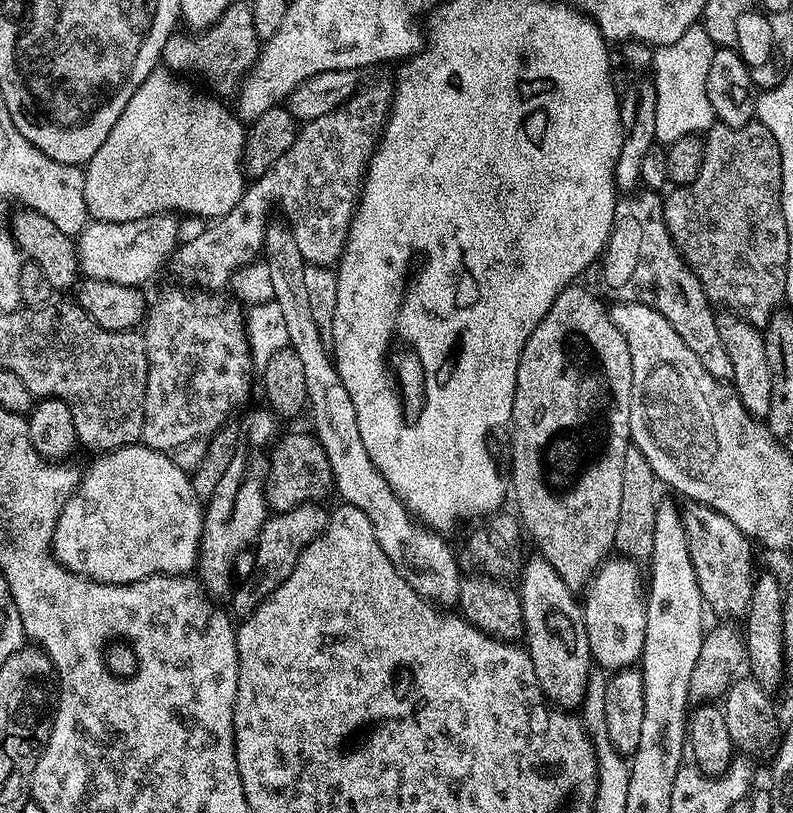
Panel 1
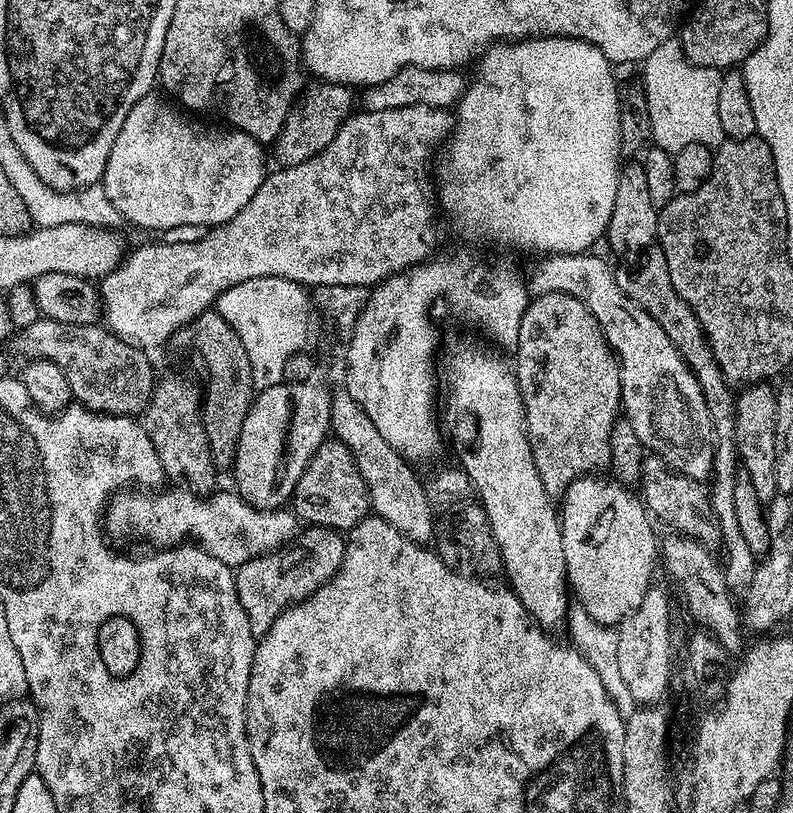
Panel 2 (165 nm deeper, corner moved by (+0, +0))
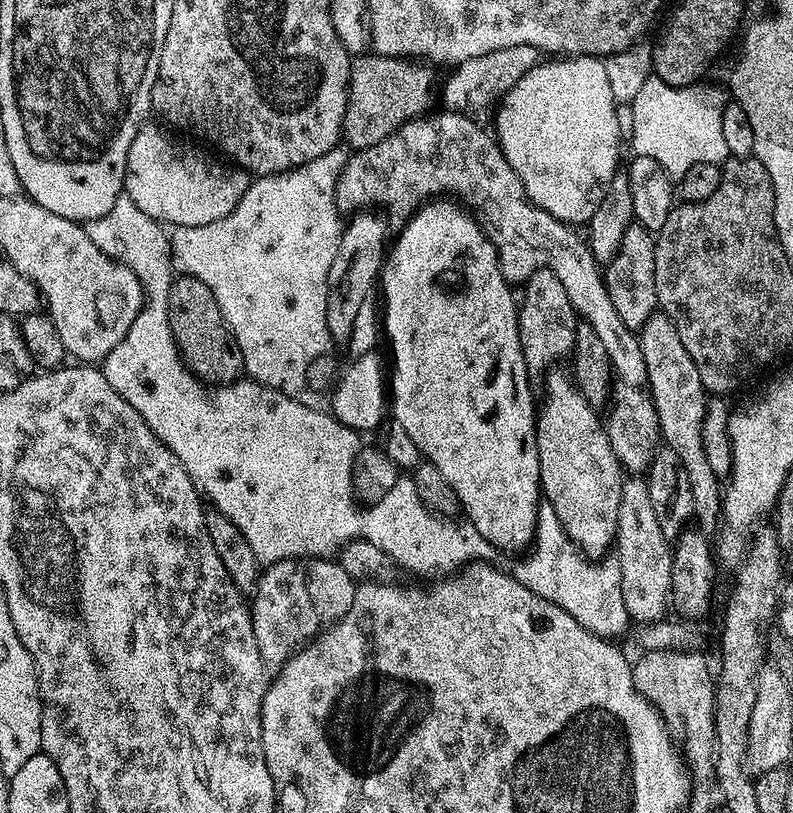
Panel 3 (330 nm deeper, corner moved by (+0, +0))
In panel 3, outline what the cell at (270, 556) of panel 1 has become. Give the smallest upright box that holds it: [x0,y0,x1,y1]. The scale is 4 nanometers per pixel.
[250,558,357,669]

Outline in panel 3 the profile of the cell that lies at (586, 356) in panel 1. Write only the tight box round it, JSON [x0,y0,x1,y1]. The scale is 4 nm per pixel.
[520,268,578,373]

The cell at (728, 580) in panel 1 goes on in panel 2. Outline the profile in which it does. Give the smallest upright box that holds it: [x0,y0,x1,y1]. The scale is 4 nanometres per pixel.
[638,454,720,546]

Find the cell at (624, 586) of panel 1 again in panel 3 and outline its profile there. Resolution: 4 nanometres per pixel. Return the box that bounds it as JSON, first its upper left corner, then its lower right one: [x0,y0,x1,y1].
[536,370,626,558]

